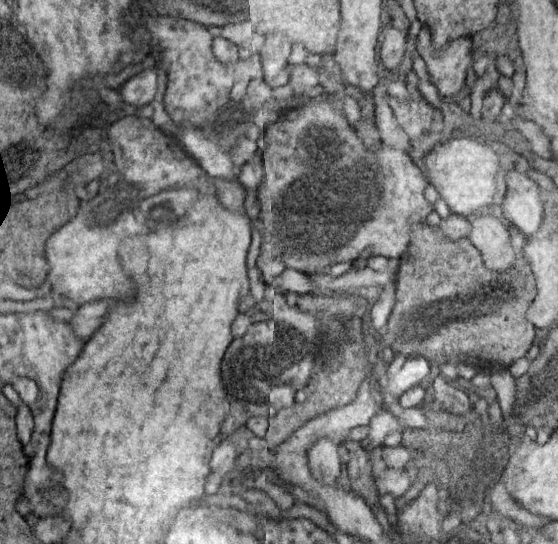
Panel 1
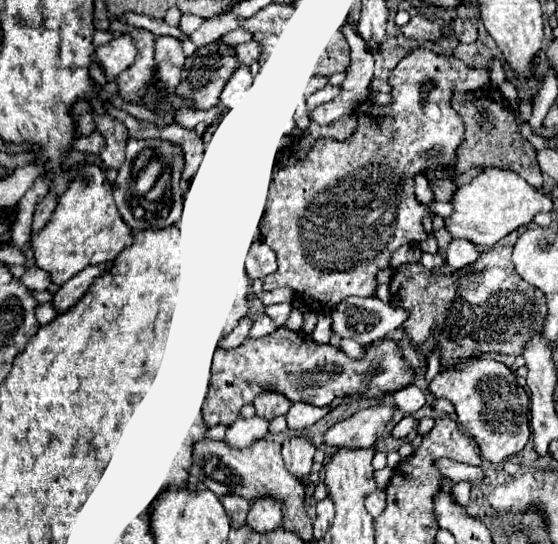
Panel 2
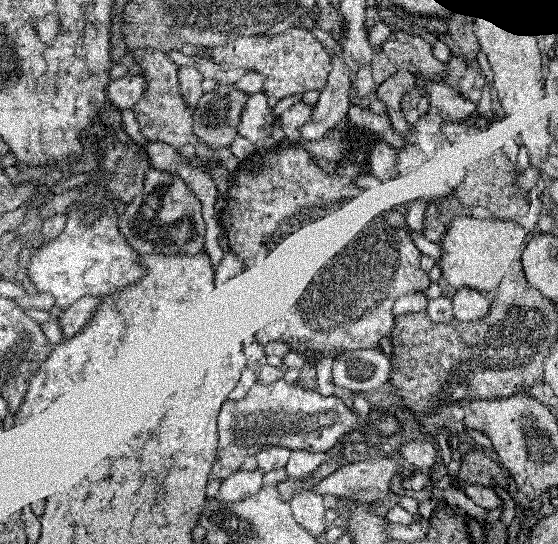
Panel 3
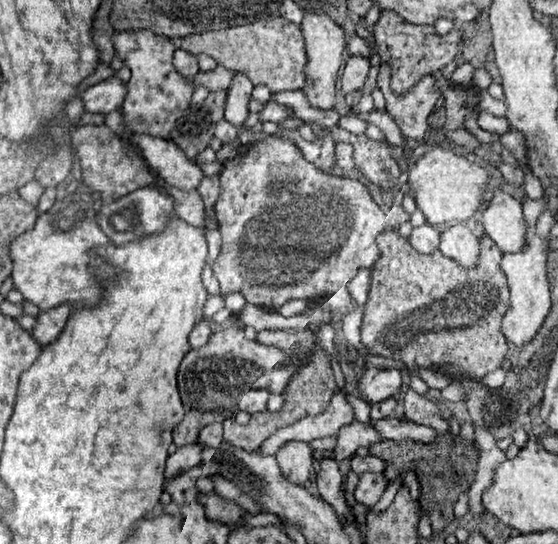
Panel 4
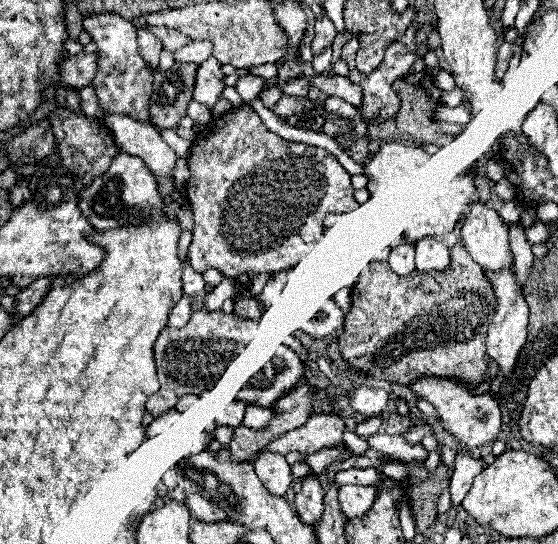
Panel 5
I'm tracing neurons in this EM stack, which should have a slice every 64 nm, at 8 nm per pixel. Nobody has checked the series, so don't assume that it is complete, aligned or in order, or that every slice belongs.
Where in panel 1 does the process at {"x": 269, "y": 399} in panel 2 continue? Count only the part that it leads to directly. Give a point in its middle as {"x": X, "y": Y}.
{"x": 281, "y": 398}

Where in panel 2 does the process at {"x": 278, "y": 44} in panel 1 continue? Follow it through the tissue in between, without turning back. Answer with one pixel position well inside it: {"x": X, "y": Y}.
{"x": 236, "y": 94}

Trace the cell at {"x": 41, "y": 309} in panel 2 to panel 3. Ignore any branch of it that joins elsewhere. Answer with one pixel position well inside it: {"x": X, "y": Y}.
{"x": 51, "y": 329}

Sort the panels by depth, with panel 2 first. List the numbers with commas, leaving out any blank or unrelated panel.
2, 3, 5, 4, 1

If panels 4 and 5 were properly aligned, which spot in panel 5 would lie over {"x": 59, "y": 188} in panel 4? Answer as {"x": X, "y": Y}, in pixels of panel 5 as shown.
{"x": 34, "y": 175}

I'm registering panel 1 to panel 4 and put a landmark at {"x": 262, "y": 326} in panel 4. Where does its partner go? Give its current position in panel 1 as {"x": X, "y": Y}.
{"x": 305, "y": 290}

